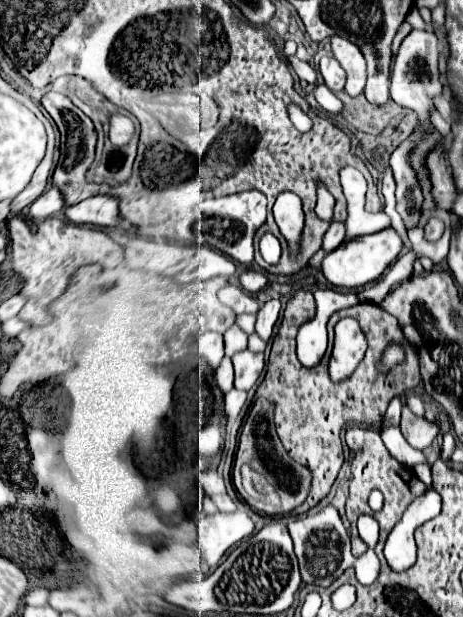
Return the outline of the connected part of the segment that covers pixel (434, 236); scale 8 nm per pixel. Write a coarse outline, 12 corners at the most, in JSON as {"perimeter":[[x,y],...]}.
{"perimeter":[[429,219],[423,227],[427,241],[437,241],[443,235],[443,221]]}

